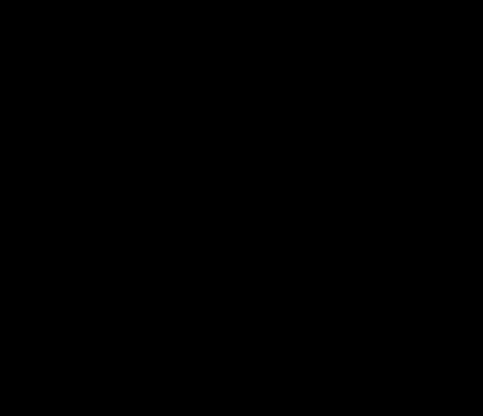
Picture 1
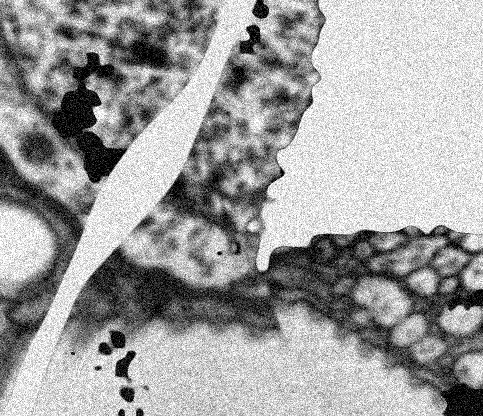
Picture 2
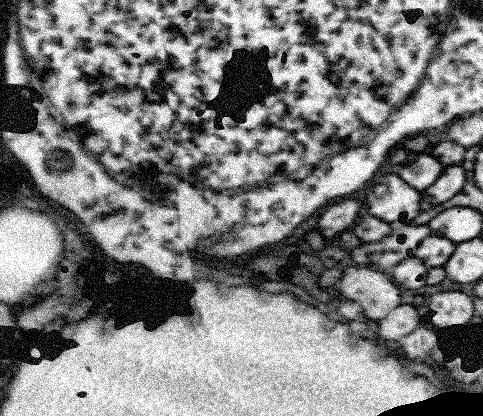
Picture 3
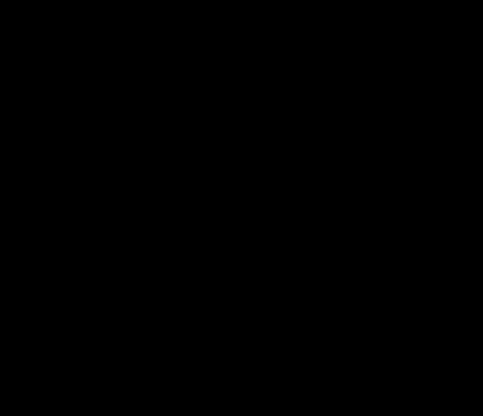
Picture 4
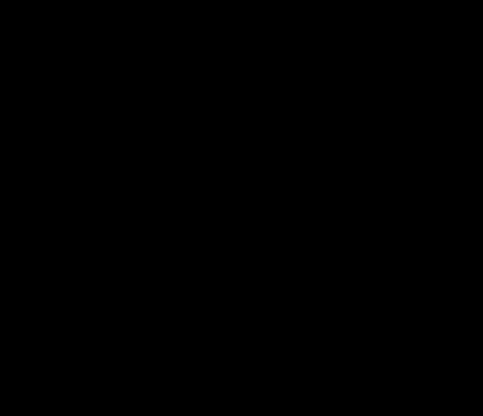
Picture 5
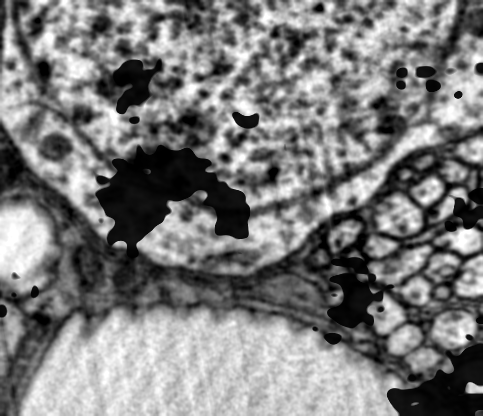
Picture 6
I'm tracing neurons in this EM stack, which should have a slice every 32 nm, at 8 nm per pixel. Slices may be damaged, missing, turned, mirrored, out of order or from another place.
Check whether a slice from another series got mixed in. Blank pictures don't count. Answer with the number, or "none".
none

